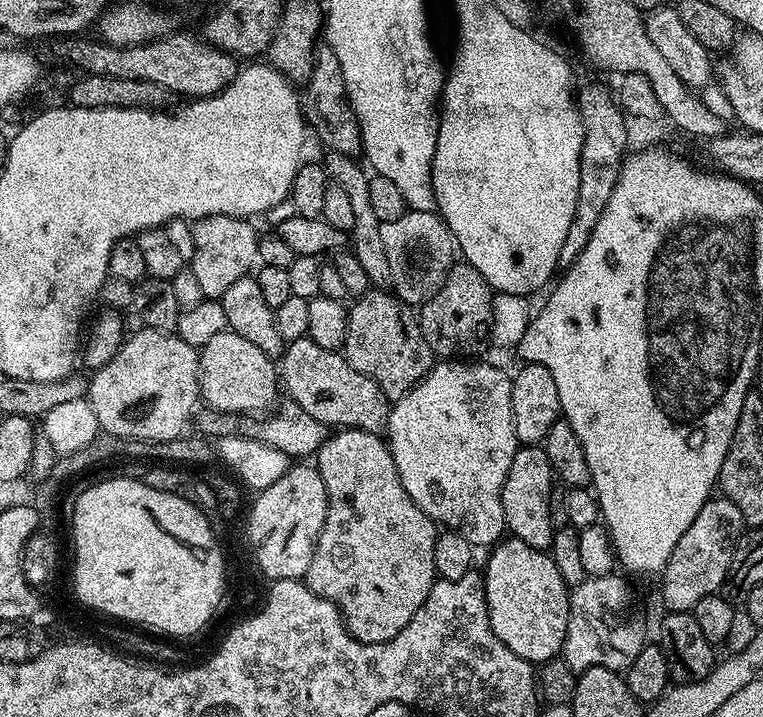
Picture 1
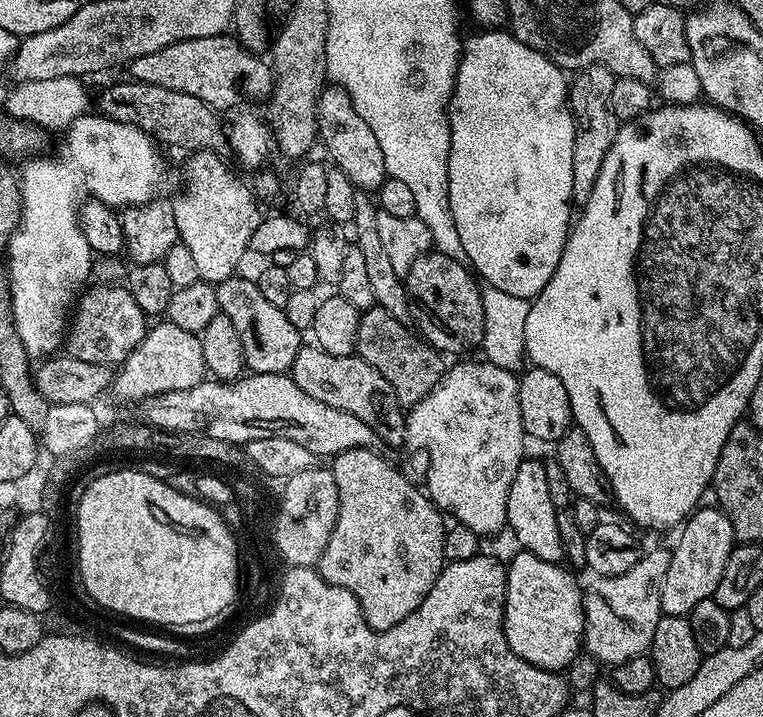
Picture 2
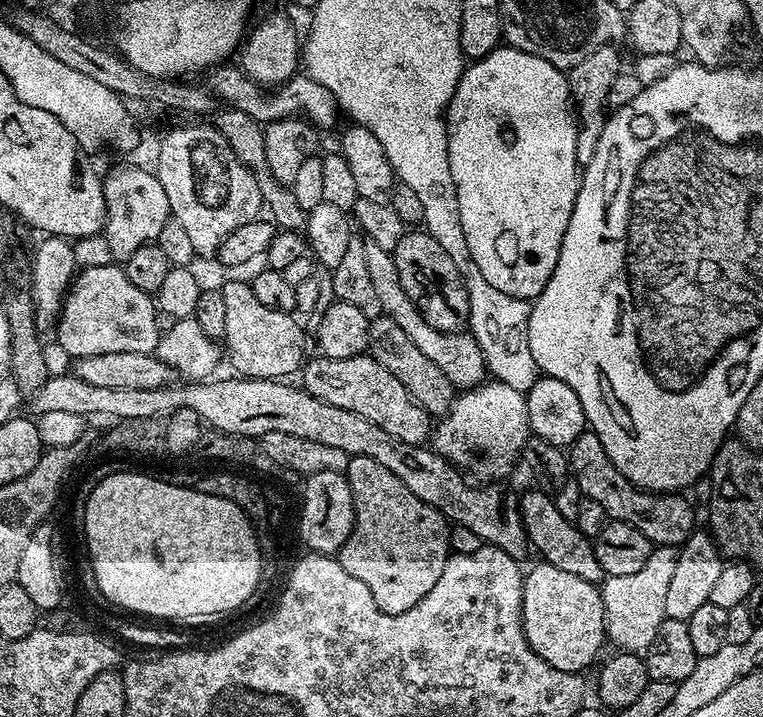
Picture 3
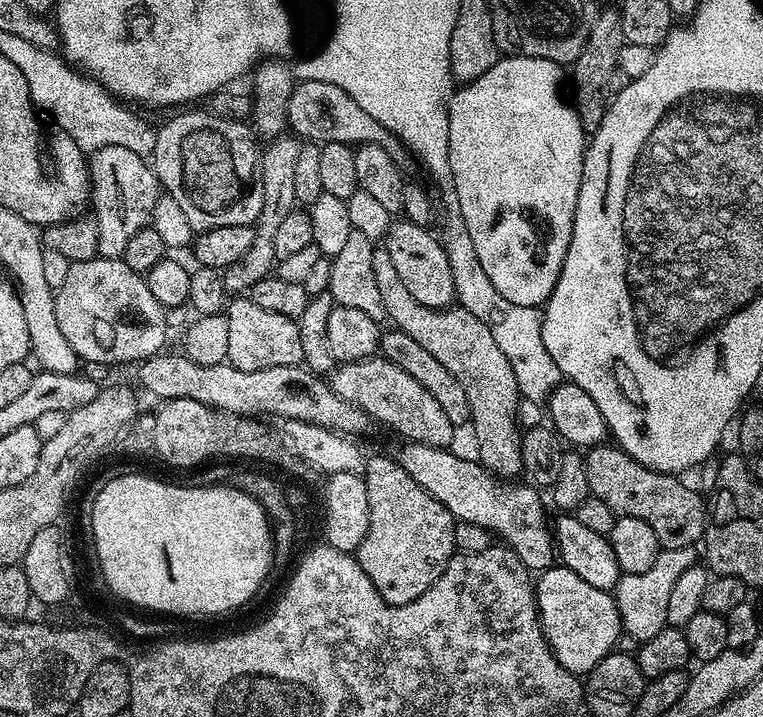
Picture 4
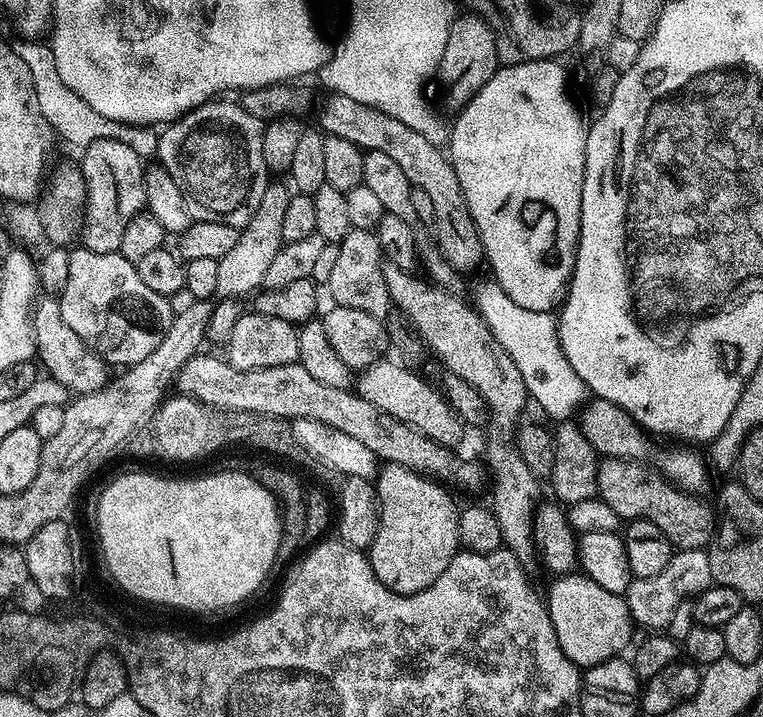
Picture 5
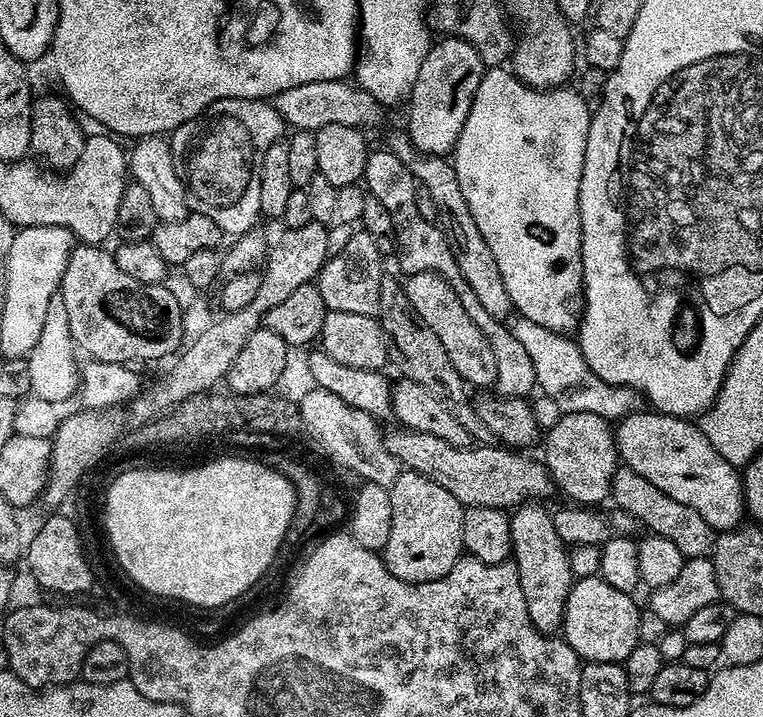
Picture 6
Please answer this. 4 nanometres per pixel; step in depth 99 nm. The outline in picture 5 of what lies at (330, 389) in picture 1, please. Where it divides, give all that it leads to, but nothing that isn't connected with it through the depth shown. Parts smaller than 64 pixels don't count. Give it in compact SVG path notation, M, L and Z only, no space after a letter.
M382 358L377 364L371 364L369 368L363 369L355 381L355 391L359 392L366 402L374 402L378 410L398 418L398 422L406 422L414 426L426 438L438 442L442 446L455 449L456 443L464 436L466 425L460 419L451 405L448 404L447 397L439 387L427 384L416 372L411 372L404 364L395 364L389 358Z

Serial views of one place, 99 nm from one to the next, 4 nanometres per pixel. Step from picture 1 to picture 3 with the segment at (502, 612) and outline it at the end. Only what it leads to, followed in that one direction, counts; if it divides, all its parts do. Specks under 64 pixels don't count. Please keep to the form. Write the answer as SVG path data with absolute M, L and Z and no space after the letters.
M536 562L532 569L524 572L524 601L522 602L522 614L524 615L524 634L528 639L528 645L534 650L534 654L538 654L538 658L545 660L550 666L554 666L554 670L562 670L563 672L583 673L583 668L588 668L592 664L592 659L600 652L600 647L605 647L606 637L604 634L604 607L602 606L602 598L597 585L586 582L582 578L578 578L578 574L570 574L566 570L558 570L558 566L550 566L543 562Z

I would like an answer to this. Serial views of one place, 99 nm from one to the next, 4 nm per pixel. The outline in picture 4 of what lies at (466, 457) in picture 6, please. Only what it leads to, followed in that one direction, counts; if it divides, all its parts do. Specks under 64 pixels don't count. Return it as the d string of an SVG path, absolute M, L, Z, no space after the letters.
M180 352L166 353L149 356L135 367L137 380L160 400L192 399L242 417L264 416L262 414L269 412L275 418L305 420L307 424L317 424L350 437L374 428L374 421L361 408L338 398L329 381L308 371L307 367L291 364L244 371L227 362L202 364Z

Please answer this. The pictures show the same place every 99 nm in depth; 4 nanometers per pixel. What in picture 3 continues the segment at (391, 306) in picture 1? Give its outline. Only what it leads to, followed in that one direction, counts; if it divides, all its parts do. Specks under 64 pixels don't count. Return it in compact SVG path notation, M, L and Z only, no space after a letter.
M377 316L371 321L367 355L386 366L386 370L390 370L390 374L394 374L394 378L410 390L412 397L428 411L429 416L443 418L452 408L454 385L450 378L446 378L446 374L442 374L442 370L438 370L438 366L434 366L434 362L430 362L418 346L414 346L414 342L410 342L409 336L389 316Z

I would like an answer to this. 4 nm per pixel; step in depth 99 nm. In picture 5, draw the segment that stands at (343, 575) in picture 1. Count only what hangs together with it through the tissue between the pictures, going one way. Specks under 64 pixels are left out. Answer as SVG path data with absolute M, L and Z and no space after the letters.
M384 464L374 477L380 522L366 555L378 582L403 596L426 590L461 551L458 538L460 508L443 483L406 466Z

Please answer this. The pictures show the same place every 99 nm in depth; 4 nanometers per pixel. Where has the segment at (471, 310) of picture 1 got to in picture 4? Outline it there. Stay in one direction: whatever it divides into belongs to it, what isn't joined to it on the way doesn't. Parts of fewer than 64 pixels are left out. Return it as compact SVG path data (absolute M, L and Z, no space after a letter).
M403 218L397 219L388 227L382 246L390 254L395 274L402 281L402 286L409 290L418 302L427 308L444 309L455 299L453 275L450 274L449 258L440 237L432 228L423 228Z

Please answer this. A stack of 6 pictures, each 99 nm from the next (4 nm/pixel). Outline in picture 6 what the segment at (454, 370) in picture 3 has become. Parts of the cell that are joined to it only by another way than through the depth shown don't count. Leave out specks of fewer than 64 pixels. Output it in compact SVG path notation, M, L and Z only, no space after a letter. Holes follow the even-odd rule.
M419 272L407 277L403 281L406 297L410 305L418 312L418 316L434 330L435 337L442 342L446 348L446 354L450 356L454 369L461 378L469 385L477 384L480 390L487 386L495 385L498 374L498 362L496 361L496 350L492 347L492 341L482 334L482 330L466 314L462 302L458 302L458 294L454 294L454 286L446 278L442 278L436 272ZM543 503L521 504L510 516L510 538L512 539L511 559L522 582L522 598L526 598L526 614L533 629L544 636L552 636L564 626L566 602L574 577L570 570L569 549L554 531L552 512L543 508Z

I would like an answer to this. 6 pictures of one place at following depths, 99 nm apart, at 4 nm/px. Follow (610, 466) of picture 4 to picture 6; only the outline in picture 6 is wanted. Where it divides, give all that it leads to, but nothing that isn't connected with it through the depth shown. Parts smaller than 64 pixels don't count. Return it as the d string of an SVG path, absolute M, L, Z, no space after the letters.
M623 466L617 467L612 479L610 500L611 503L616 503L615 507L619 511L634 517L639 525L644 527L645 524L651 535L670 538L670 542L674 542L674 546L678 546L678 550L682 550L685 558L708 556L711 553L717 533L706 522L706 518L702 518L702 514L698 514L698 510L694 510L682 502L674 502L674 498L670 498L670 494L662 494L662 490L658 490L658 486L654 486L654 482L646 482L646 478L642 478L642 474L634 474L634 470Z

